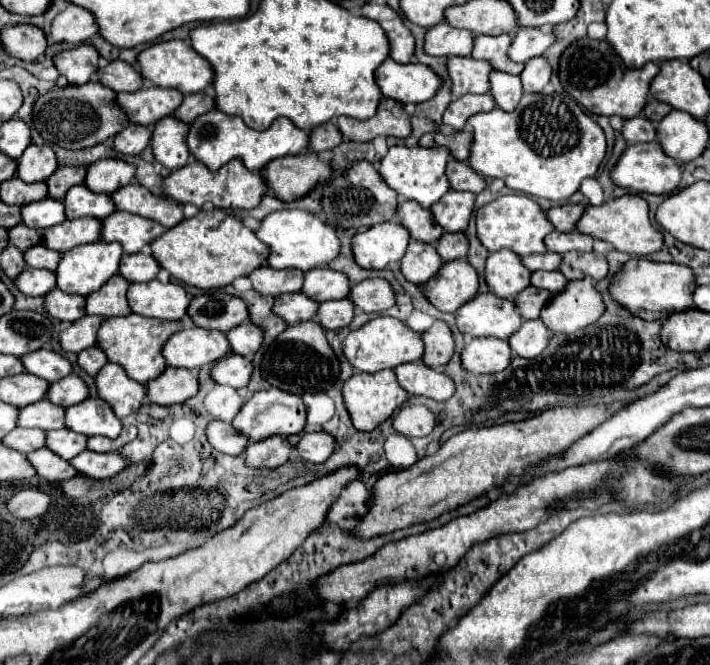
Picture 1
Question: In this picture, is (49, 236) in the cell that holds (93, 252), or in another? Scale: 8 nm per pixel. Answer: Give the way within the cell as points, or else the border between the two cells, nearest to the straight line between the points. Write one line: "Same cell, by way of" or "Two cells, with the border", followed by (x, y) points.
Two cells, with the border (63, 254), (66, 251), (73, 249), (74, 247), (79, 247), (80, 245), (87, 245), (88, 243), (95, 243), (96, 241), (100, 240)

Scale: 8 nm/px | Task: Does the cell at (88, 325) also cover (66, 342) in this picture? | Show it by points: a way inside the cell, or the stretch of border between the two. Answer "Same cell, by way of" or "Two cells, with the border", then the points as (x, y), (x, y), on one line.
Same cell, by way of (75, 331)

